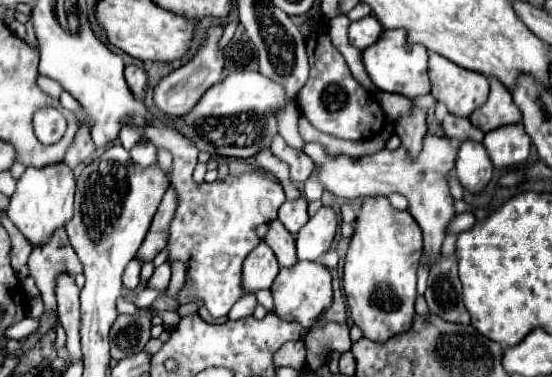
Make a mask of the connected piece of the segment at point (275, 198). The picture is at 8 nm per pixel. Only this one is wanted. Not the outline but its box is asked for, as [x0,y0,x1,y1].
[118,126,286,318]

